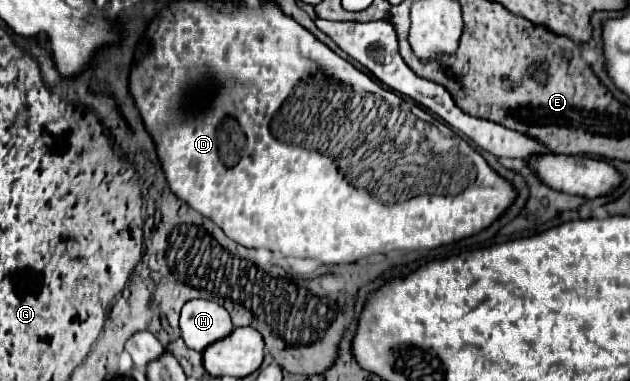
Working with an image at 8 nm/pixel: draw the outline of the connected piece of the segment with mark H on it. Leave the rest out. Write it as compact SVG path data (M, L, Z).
M193 299L181 309L181 333L187 347L205 351L211 343L231 335L233 323L225 307L215 301Z

